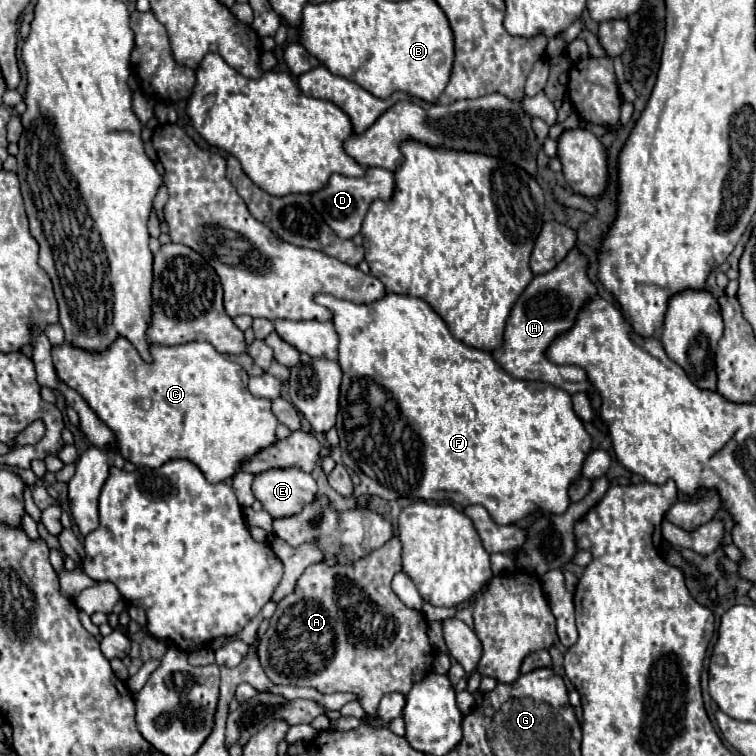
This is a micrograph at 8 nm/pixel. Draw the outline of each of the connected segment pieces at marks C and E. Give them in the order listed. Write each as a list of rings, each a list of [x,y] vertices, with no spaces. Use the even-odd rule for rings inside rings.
[[[124,337],[116,339],[104,353],[88,353],[70,345],[52,349],[54,367],[60,379],[78,391],[94,413],[116,433],[118,451],[124,459],[138,467],[152,469],[158,469],[172,459],[188,459],[200,467],[210,483],[222,483],[234,477],[248,459],[278,441],[278,419],[272,413],[272,403],[268,399],[252,397],[248,391],[248,373],[238,363],[218,353],[210,343],[184,343],[176,347],[152,345],[152,357],[152,363],[144,363],[134,345]]]
[[[272,469],[258,473],[252,485],[256,499],[274,517],[298,515],[314,501],[316,481],[300,469]]]

